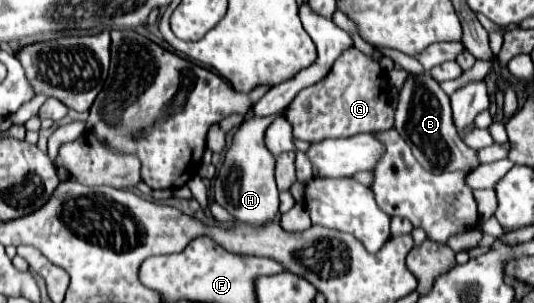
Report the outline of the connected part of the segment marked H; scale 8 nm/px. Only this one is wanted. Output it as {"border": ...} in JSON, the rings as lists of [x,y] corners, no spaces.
{"border":[[[273,116],[267,118],[247,118],[237,128],[231,146],[227,148],[219,172],[215,176],[215,202],[221,204],[233,218],[245,224],[265,224],[273,220],[279,212],[279,192],[275,186],[275,158],[265,146],[265,130],[273,122]]]}

